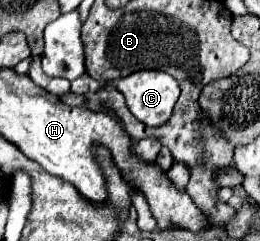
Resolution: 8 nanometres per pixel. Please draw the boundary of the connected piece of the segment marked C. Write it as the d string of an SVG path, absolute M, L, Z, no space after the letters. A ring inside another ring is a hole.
M137 71L115 83L129 111L145 125L165 125L179 99L177 81L165 71Z

